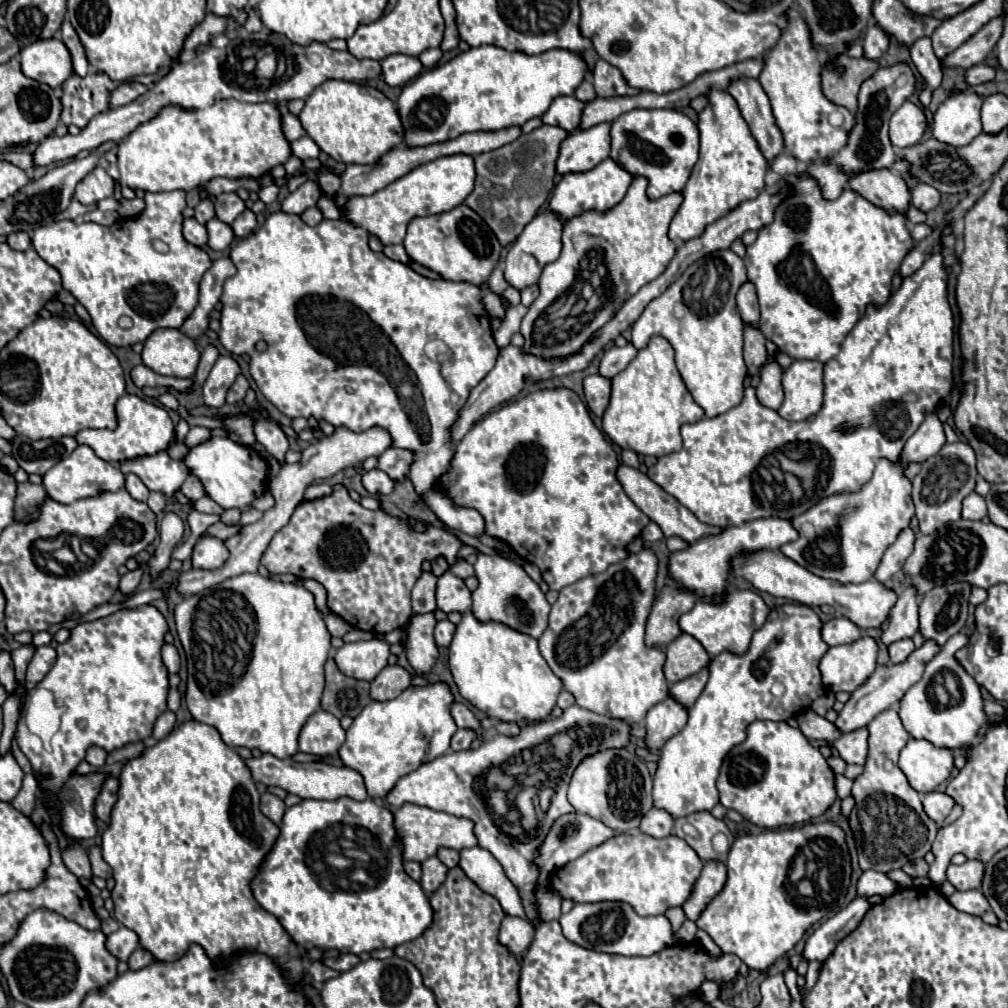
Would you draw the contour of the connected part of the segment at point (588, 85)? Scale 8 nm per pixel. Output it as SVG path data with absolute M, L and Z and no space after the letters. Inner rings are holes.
M584 80L580 86L578 86L578 90L576 90L576 94L574 94L578 100L582 100L582 102L592 102L594 98L596 98L596 92L594 92L594 86L592 86L592 82L590 80Z

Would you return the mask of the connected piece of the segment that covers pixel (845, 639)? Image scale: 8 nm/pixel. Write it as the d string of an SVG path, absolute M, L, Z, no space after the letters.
M832 618L822 624L822 640L828 646L850 644L860 638L860 628L848 618Z

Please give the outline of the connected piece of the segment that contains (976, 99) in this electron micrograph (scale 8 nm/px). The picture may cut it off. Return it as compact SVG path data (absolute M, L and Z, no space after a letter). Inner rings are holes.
M956 92L944 100L932 122L932 136L952 146L966 146L982 132L982 98L974 92Z

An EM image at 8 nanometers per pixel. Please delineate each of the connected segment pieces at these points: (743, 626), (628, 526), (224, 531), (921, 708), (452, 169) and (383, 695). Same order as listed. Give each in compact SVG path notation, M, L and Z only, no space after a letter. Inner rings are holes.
M730 590L724 598L724 604L708 604L698 600L696 606L680 618L680 628L694 636L710 656L718 656L720 652L744 654L750 646L752 634L766 622L770 608L766 602L750 590Z
M538 390L478 420L456 444L450 468L434 488L452 498L454 504L478 510L486 520L486 534L510 544L520 558L540 568L544 582L552 590L562 590L580 578L600 574L610 564L628 558L628 544L650 522L616 480L616 466L618 458L610 442L596 428L584 402L572 390ZM538 446L544 458L540 478Z
M216 522L216 524L208 526L208 528L206 528L206 532L204 532L202 536L214 536L214 538L224 540L224 538L234 536L238 530L240 530L240 526L226 526L226 524L222 524L222 522Z
M954 634L944 650L938 652L924 670L924 676L916 686L912 686L900 700L900 720L908 734L918 740L928 740L936 748L948 748L964 752L968 746L976 746L976 738L980 738L982 726L986 726L988 714L984 712L984 700L980 694L980 686L968 672L956 662L954 652L960 650L968 642L966 634Z
M464 154L442 156L432 162L426 162L406 176L398 178L396 182L388 184L382 190L376 190L370 196L352 196L340 206L342 220L364 228L368 234L376 236L384 246L388 244L402 244L406 236L406 226L416 216L430 216L442 214L456 206L460 206L466 196L472 192L476 178L474 160Z
M386 666L374 680L372 680L372 688L370 688L370 696L372 700L384 702L384 700L392 700L396 696L400 696L408 686L412 684L412 676L406 668L402 666Z

